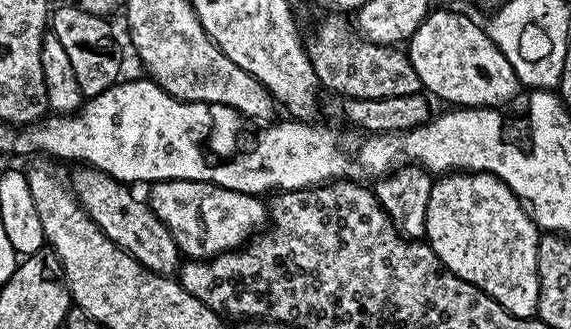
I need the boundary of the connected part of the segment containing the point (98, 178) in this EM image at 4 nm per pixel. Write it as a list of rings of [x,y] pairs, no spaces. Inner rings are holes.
[[[78,166],[74,172],[72,191],[82,208],[100,226],[100,230],[116,246],[120,246],[136,262],[161,276],[173,277],[180,268],[180,253],[170,231],[151,210],[149,203],[133,196],[131,189],[120,180],[114,180],[98,168]]]

